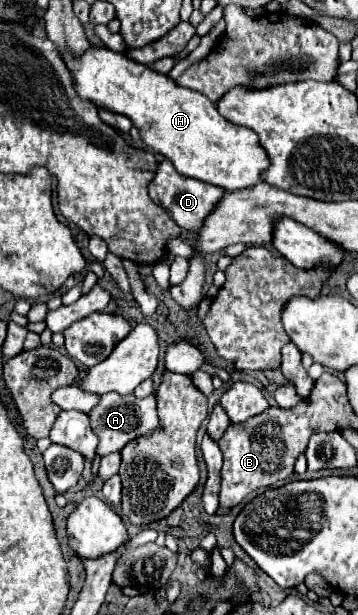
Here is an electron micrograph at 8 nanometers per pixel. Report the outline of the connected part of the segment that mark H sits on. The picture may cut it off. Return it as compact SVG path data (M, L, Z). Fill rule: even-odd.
M92 46L88 54L82 54L80 58L64 54L64 62L84 100L128 116L146 146L168 158L180 174L220 186L228 192L252 188L262 182L270 158L260 146L256 134L248 128L226 122L216 110L216 104L212 104L204 94L176 86L168 76L108 48Z

